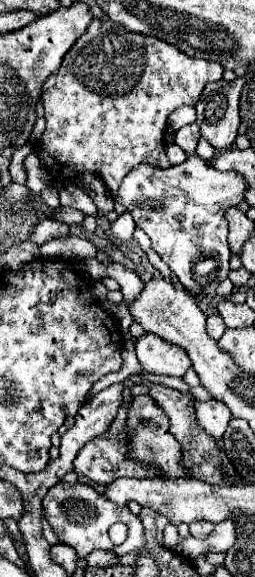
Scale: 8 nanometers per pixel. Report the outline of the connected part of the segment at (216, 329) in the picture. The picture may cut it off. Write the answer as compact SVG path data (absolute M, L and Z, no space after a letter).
M208 316L206 330L208 330L208 334L210 334L214 340L218 340L218 338L222 336L222 332L226 330L226 324L222 322L222 318L220 318L220 316Z

